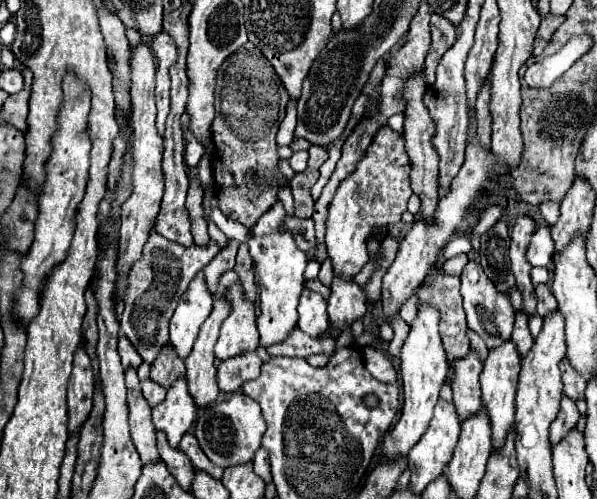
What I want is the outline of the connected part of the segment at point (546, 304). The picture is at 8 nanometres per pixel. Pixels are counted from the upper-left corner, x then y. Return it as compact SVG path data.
M540 284L540 286L536 288L536 296L538 296L538 314L540 314L542 318L546 318L548 314L552 314L552 312L556 310L556 298L554 298L554 294L550 292L548 284Z

